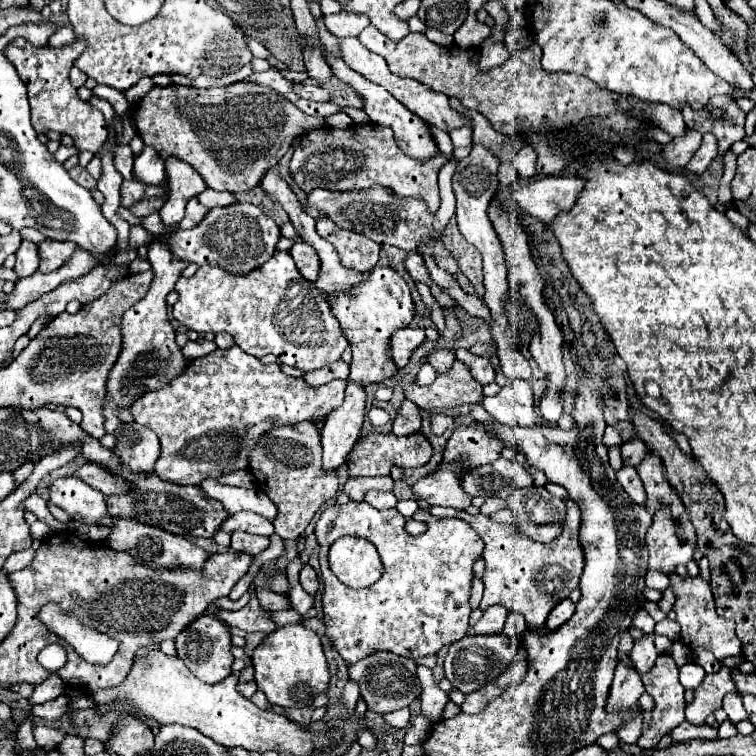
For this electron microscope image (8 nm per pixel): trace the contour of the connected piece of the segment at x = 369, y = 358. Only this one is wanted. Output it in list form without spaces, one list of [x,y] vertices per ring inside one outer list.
[[[375,266],[365,280],[361,280],[359,284],[347,290],[325,294],[325,300],[329,302],[333,316],[339,320],[341,330],[349,340],[349,346],[353,348],[351,374],[347,380],[367,386],[371,382],[381,382],[391,378],[397,372],[397,366],[391,364],[389,346],[387,346],[391,332],[409,326],[415,314],[407,282],[393,268]]]

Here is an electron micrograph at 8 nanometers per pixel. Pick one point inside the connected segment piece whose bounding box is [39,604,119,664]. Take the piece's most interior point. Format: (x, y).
(93, 646)

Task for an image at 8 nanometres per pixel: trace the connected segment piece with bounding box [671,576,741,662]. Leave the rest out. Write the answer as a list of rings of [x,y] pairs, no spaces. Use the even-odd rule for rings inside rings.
[[[677,576],[671,578],[673,590],[677,594],[677,602],[673,606],[673,612],[677,614],[677,622],[681,624],[681,642],[689,650],[711,650],[715,658],[721,662],[727,656],[741,654],[741,642],[735,636],[735,624],[731,620],[723,620],[715,612],[715,600],[709,584],[703,578],[691,578],[691,580],[681,580]]]

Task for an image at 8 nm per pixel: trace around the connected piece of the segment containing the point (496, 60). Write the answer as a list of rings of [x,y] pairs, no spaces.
[[[487,38],[487,40],[483,42],[483,46],[481,46],[479,70],[481,70],[481,72],[487,72],[487,70],[491,70],[491,68],[497,68],[497,66],[503,64],[503,60],[507,60],[507,56],[511,56],[511,54],[509,54],[509,50],[507,50],[505,44],[495,44],[495,42],[491,42],[491,40]]]

